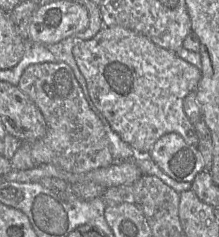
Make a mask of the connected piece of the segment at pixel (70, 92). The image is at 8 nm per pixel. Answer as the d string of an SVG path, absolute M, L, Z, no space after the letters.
M55 62L30 65L24 70L17 87L35 103L47 125L42 139L21 143L36 165L50 164L70 173L82 174L114 163L104 125L89 107L69 65Z

